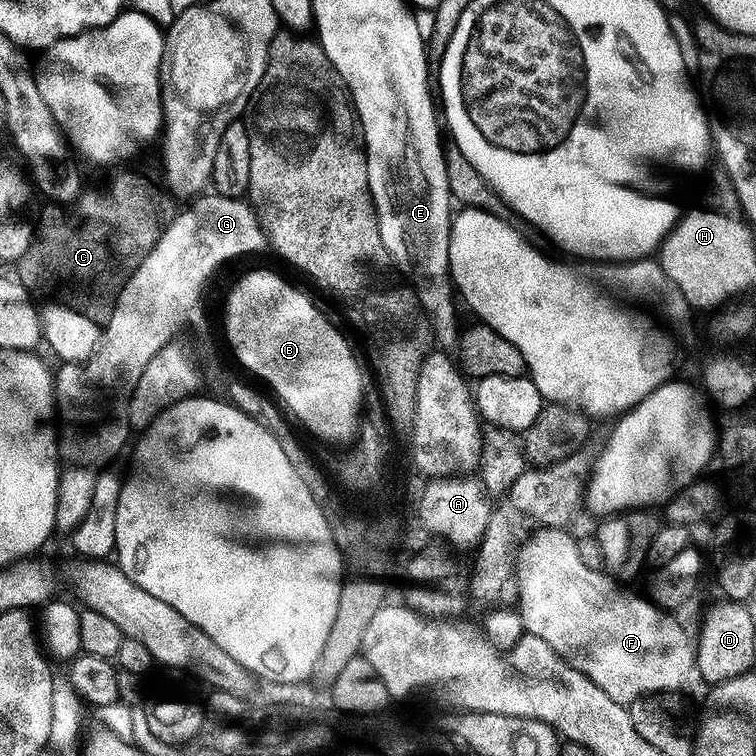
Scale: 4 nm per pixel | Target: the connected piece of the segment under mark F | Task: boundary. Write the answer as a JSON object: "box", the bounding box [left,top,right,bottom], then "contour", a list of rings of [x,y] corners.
{"box":[514,528,696,706],"contour":[[[540,528],[537,536],[529,535],[527,539],[521,543],[514,557],[514,571],[516,574],[516,596],[520,604],[518,611],[524,623],[525,633],[529,636],[537,636],[542,638],[542,642],[546,642],[556,653],[563,659],[567,660],[582,674],[586,674],[593,680],[602,690],[606,690],[606,694],[610,694],[610,698],[614,698],[614,702],[625,706],[631,705],[632,701],[637,700],[640,696],[650,696],[653,692],[674,692],[683,689],[683,684],[687,682],[696,672],[696,649],[694,647],[693,637],[688,637],[688,632],[675,620],[675,615],[669,614],[665,609],[652,603],[651,599],[639,596],[636,592],[627,592],[623,583],[617,582],[607,571],[590,569],[582,562],[579,554],[579,546],[577,537],[571,536],[571,531],[562,528]]]}

